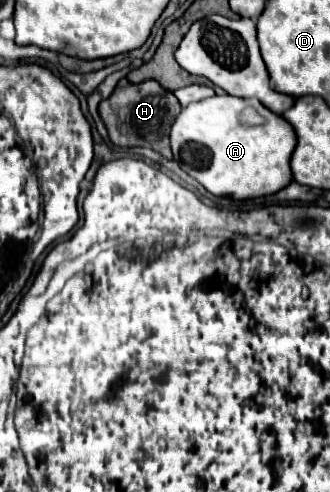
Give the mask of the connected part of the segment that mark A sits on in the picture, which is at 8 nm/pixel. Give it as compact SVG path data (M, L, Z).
M214 95L180 111L170 129L170 147L174 161L212 195L254 199L272 195L292 181L290 155L296 133L258 99Z

